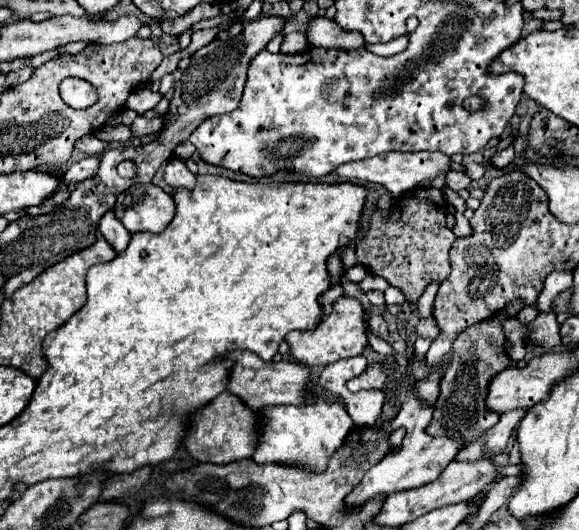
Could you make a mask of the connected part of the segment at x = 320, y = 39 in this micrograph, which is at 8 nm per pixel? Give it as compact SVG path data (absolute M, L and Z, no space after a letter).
M312 16L306 28L306 42L312 48L346 46L346 50L350 50L362 46L362 34L340 30L340 26L336 26L336 22L326 16Z

